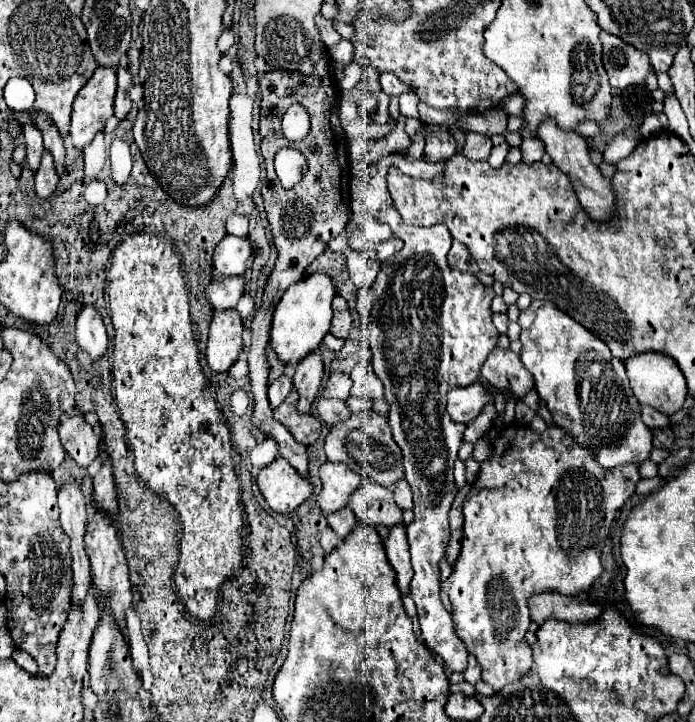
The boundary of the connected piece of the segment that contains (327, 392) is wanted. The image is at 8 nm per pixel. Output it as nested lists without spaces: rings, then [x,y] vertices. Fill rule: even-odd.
[[[333,372],[325,384],[323,396],[327,398],[339,398],[339,400],[347,400],[349,398],[349,390],[351,390],[351,378],[343,372]]]

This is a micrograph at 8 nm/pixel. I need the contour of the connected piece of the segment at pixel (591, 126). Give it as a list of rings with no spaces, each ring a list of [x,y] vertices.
[[[585,120],[577,126],[576,132],[584,138],[592,138],[599,132],[599,126],[594,121]]]

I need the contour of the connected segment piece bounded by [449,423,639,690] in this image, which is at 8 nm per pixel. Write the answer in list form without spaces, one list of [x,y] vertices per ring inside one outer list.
[[[512,423],[507,436],[502,433],[497,437],[491,460],[481,464],[477,480],[473,482],[463,504],[465,536],[461,542],[461,554],[453,564],[453,574],[449,576],[449,600],[453,606],[451,616],[455,634],[463,640],[467,652],[481,664],[481,678],[495,690],[517,682],[531,668],[531,648],[525,640],[525,632],[531,624],[527,598],[541,592],[579,596],[581,592],[591,590],[595,580],[601,576],[599,558],[603,544],[609,538],[611,522],[615,520],[617,510],[635,492],[635,482],[639,480],[637,464],[605,470],[597,464],[589,450],[573,444],[571,436],[557,426],[549,426],[541,434],[529,430],[527,426],[519,428],[523,428],[523,434],[517,432],[517,424]]]

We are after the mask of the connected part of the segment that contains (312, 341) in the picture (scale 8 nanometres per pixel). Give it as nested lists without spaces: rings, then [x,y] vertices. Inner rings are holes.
[[[313,274],[293,284],[293,288],[289,288],[287,294],[279,300],[273,312],[269,344],[283,364],[297,364],[307,354],[319,348],[321,340],[329,332],[329,324],[333,316],[333,310],[331,310],[333,298],[335,298],[333,282],[325,274]]]

